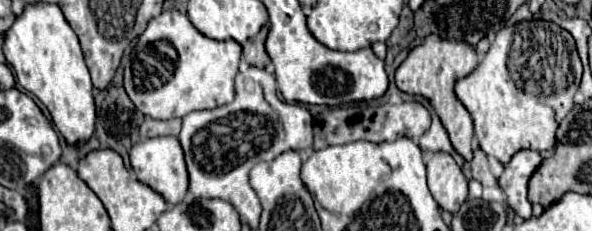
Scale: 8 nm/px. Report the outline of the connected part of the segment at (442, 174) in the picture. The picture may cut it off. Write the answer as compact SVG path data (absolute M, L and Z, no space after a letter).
M434 152L426 164L428 188L442 210L456 212L468 196L468 180L448 152Z

